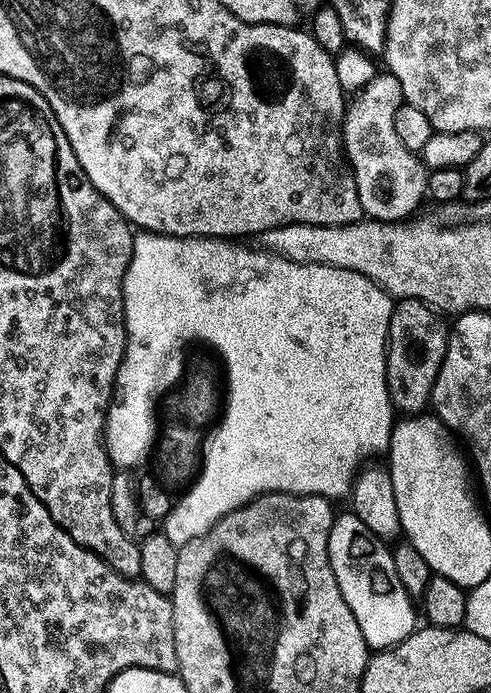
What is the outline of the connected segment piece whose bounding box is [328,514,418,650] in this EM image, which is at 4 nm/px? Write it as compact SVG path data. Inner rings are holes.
M337 515L330 530L328 553L334 578L338 578L338 590L342 590L346 606L350 606L354 618L358 618L358 626L362 626L369 649L391 648L416 631L418 612L412 609L413 597L409 596L402 582L398 582L392 548L385 541L366 530L365 524L356 516Z

